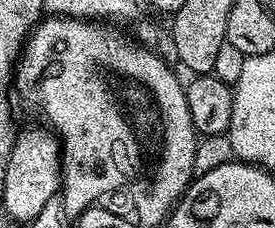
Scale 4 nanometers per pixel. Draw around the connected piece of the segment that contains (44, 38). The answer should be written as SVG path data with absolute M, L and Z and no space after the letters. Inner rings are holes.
M46 16L35 26L34 33L26 42L25 50L22 51L20 65L16 71L16 90L17 93L19 90L20 93L26 94L28 101L38 102L43 116L50 121L48 123L49 129L60 139L61 160L63 167L65 167L64 174L76 174L79 168L88 167L93 162L106 162L107 160L126 162L126 154L130 154L130 158L158 158L158 146L166 146L166 150L162 150L162 158L166 158L166 162L174 162L174 166L162 166L158 172L160 175L160 205L163 210L169 212L174 209L179 199L185 195L187 186L195 177L194 161L196 160L196 152L200 141L199 135L192 124L192 116L188 114L188 100L186 99L186 88L183 79L178 79L174 75L174 70L175 67L166 62L164 58L159 57L153 49L148 48L148 50L145 50L144 47L137 46L136 43L129 42L126 38L121 38L116 31L105 30L102 24L97 21L85 18ZM42 54L62 54L55 60L54 67L43 78ZM182 158L186 158L186 166L178 166L178 162L182 162Z

